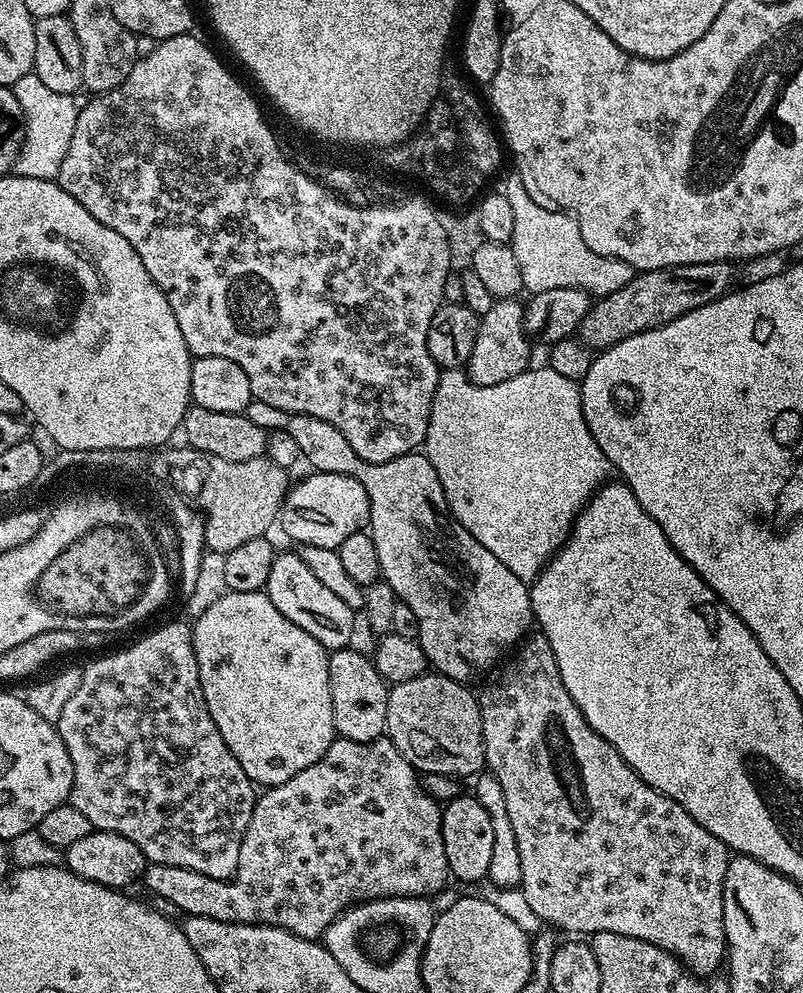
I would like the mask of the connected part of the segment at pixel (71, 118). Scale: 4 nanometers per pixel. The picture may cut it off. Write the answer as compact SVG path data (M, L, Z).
M33 79L32 101L27 101L26 115L24 118L24 144L20 147L20 153L14 165L14 172L17 176L26 178L38 178L39 180L56 180L60 174L62 158L66 158L66 150L70 147L70 138L74 135L74 122L78 122L81 101L76 101L77 97L70 92L59 92L50 90L50 86L45 86L41 80Z

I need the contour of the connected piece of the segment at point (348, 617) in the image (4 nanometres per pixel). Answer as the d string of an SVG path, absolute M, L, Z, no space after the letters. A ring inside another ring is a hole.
M277 551L273 561L270 562L269 577L266 578L263 591L267 592L270 602L274 602L274 606L278 606L278 610L282 610L282 614L286 614L286 618L290 618L290 622L294 622L294 626L302 626L302 630L306 630L306 634L310 634L310 638L318 638L318 642L323 648L335 650L347 648L353 643L352 635L356 632L356 618L358 622L357 613L350 606L346 606L346 602L342 602L342 598L334 595L334 590L329 590L314 575L314 570L310 570L310 566L306 566L306 562L302 562L299 551Z

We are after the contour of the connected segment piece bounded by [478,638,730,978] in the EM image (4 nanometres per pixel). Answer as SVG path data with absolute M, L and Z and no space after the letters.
M543 638L531 640L529 639L523 646L517 647L491 673L492 681L481 692L478 692L480 725L484 735L484 762L487 771L498 778L498 782L502 786L502 795L506 797L506 810L510 814L510 823L514 826L514 838L518 838L518 855L522 857L522 878L519 887L524 893L526 902L530 902L530 910L534 910L534 914L538 914L538 918L545 925L556 930L565 928L568 934L579 933L576 932L579 928L585 928L585 933L588 934L594 932L626 934L630 938L650 942L675 956L693 976L711 977L715 973L712 971L719 964L721 967L726 960L724 879L728 869L730 849L718 838L714 838L714 834L710 834L710 830L701 826L681 804L650 787L626 763L622 754L618 754L618 750L614 750L614 746L610 746L610 742L606 742L606 738L599 736L588 725L582 710L578 710L574 698L570 698L570 694L558 674L556 659L550 650L548 640Z

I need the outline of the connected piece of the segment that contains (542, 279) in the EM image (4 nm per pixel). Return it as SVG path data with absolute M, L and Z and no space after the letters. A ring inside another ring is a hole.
M514 170L509 171L502 191L508 197L510 210L514 210L514 234L510 243L514 258L518 258L518 266L522 266L522 282L529 293L566 286L581 288L593 297L603 298L614 290L622 290L622 286L632 280L634 270L630 265L618 258L594 254L594 250L586 246L574 217L534 199Z

